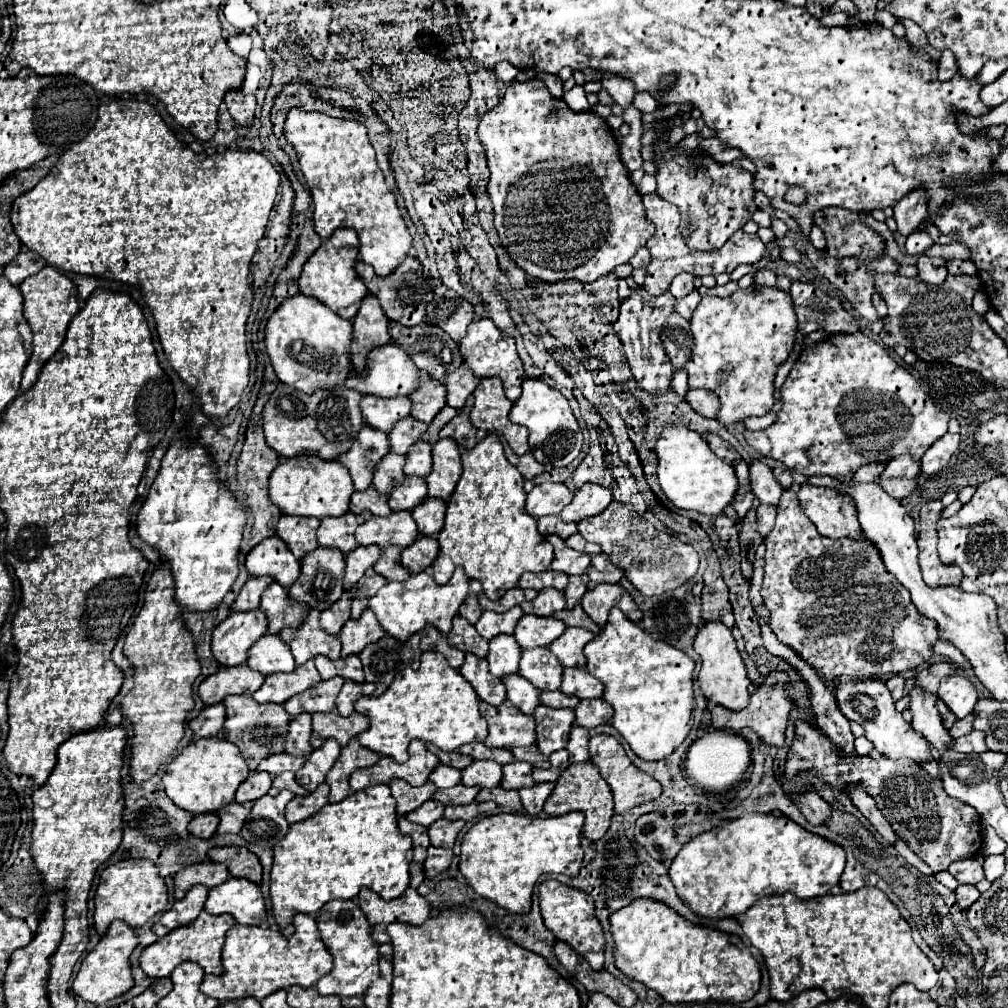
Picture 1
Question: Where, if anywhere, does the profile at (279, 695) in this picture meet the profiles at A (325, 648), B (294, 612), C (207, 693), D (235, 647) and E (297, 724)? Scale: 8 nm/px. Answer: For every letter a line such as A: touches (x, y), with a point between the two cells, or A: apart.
A: touches (305, 662)
B: apart
C: touches (259, 686)
D: apart
E: apart

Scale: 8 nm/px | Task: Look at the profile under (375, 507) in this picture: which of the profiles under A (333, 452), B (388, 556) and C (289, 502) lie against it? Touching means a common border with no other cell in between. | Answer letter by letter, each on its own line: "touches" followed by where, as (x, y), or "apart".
A: apart
B: apart
C: touches (349, 500)

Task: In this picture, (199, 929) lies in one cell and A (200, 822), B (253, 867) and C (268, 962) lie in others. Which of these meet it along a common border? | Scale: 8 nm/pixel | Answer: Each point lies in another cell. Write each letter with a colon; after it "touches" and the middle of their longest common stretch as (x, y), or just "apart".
A: apart
B: apart
C: touches (221, 953)

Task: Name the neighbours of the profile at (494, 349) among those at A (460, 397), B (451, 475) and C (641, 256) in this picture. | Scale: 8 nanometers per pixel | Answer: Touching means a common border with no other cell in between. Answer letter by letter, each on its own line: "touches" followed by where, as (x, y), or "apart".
A: touches (472, 371)
B: apart
C: apart

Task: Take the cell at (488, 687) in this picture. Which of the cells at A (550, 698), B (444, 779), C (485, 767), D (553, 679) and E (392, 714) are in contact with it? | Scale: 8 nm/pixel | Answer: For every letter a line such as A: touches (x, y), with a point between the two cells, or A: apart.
A: apart
B: apart
C: apart
D: apart
E: touches (469, 683)

